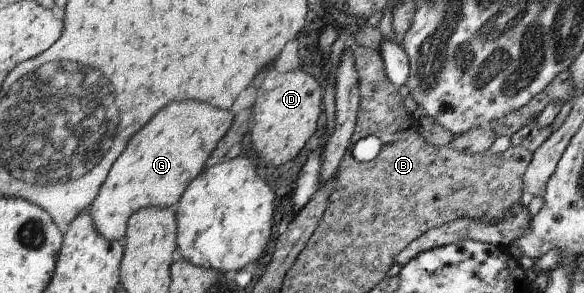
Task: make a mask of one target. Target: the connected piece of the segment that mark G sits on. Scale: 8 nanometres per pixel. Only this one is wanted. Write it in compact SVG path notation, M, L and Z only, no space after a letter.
M197 101L165 107L165 111L133 139L129 151L117 160L104 189L92 205L98 230L107 239L125 241L128 225L138 211L149 206L175 207L187 185L203 171L213 149L232 127L231 121L231 111L219 111Z

